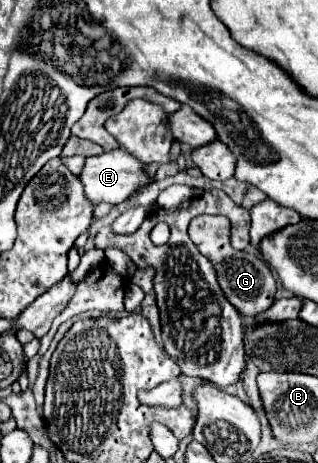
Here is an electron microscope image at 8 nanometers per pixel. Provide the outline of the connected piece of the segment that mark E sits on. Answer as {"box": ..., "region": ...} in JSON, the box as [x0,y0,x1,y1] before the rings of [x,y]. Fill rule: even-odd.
{"box":[79,148,147,206],"region":[[[121,148],[111,150],[111,152],[103,152],[99,156],[89,156],[85,158],[83,170],[79,174],[79,180],[85,188],[85,196],[87,200],[97,206],[101,202],[107,204],[119,204],[123,200],[127,200],[131,196],[131,192],[143,184],[147,184],[147,176],[143,174],[143,164],[135,158],[131,158],[127,152],[123,152]]]}

